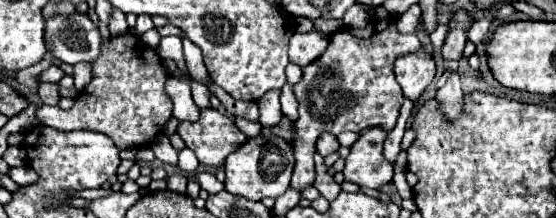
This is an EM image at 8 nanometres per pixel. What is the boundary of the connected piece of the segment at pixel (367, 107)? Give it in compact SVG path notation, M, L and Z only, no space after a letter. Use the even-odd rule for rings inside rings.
M386 16L386 18L380 18L376 24L370 22L366 28L342 28L342 30L334 32L334 34L330 36L328 48L326 48L326 50L314 60L314 62L310 62L308 66L302 68L302 80L296 82L296 84L292 86L292 90L294 90L294 94L296 94L296 100L298 100L298 114L300 114L300 118L296 120L296 140L294 140L296 166L294 166L294 174L292 174L290 188L294 188L294 190L302 190L302 188L308 188L308 186L314 184L316 172L314 172L314 158L312 158L312 156L314 156L314 144L316 144L316 140L318 140L318 136L320 136L322 132L334 132L334 134L340 134L338 130L362 132L362 130L366 130L366 128L370 128L370 126L384 126L386 130L392 130L392 128L394 128L396 118L398 118L398 110L400 110L402 100L404 100L404 96L402 96L402 88L398 86L398 82L396 82L396 78L394 78L394 62L396 62L400 56L406 56L406 54L410 54L410 52L418 52L418 50L420 50L420 40L418 40L414 34L400 34L398 28L396 28L396 20L398 20L396 16Z

